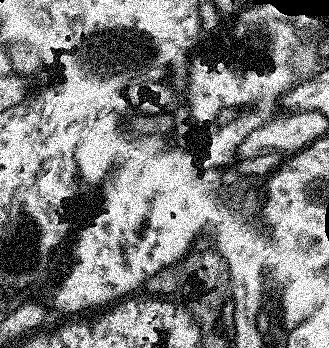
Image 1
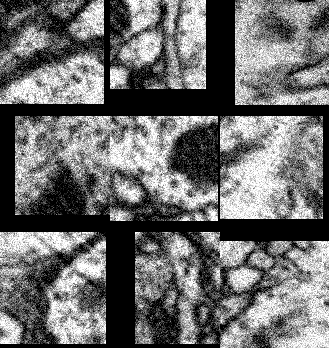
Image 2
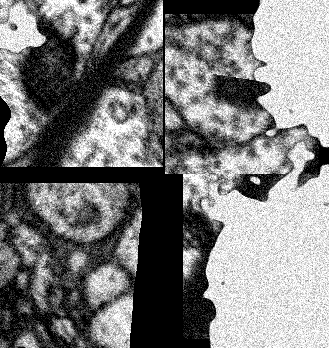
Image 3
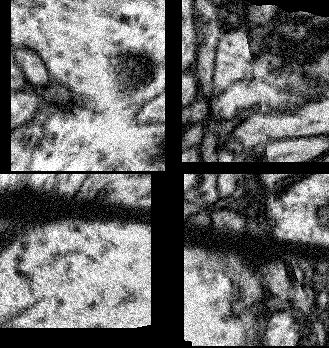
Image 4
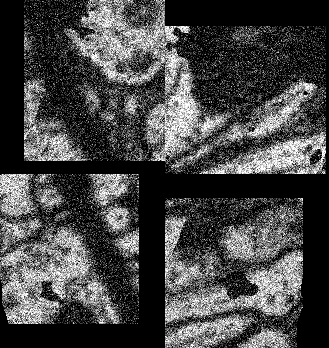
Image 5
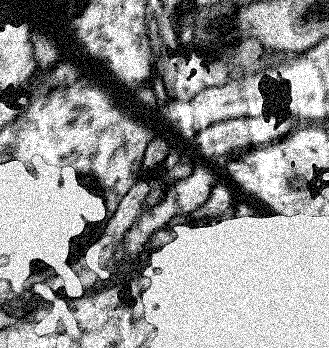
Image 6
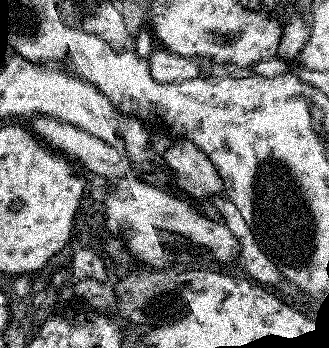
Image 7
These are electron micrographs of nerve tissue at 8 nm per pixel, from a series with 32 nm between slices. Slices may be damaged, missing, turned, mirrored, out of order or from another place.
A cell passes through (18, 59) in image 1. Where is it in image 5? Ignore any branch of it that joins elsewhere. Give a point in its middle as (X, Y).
(51, 201)

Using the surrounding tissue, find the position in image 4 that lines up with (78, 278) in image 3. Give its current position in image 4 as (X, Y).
(326, 277)

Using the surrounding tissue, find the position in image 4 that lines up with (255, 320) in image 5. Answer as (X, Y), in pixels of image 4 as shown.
(328, 145)

